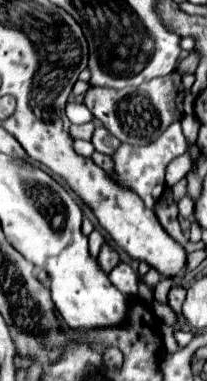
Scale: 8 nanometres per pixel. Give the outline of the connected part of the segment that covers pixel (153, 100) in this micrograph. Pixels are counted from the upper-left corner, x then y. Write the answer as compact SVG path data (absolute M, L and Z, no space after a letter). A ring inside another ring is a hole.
M172 72L162 78L154 78L138 88L88 88L84 94L84 104L92 112L92 116L110 132L114 134L120 142L126 144L150 144L154 142L170 122L176 122L184 116L182 108L184 100L184 88L182 88L182 78L178 72Z

